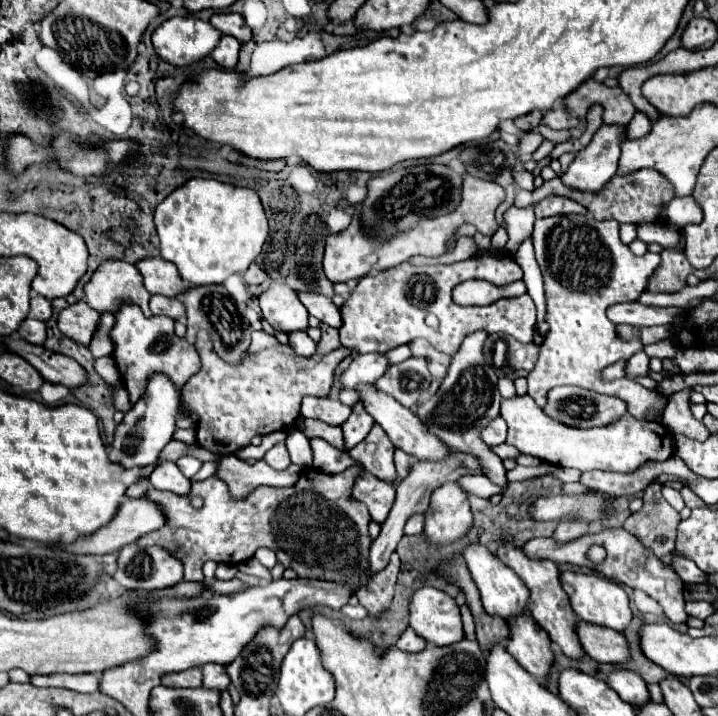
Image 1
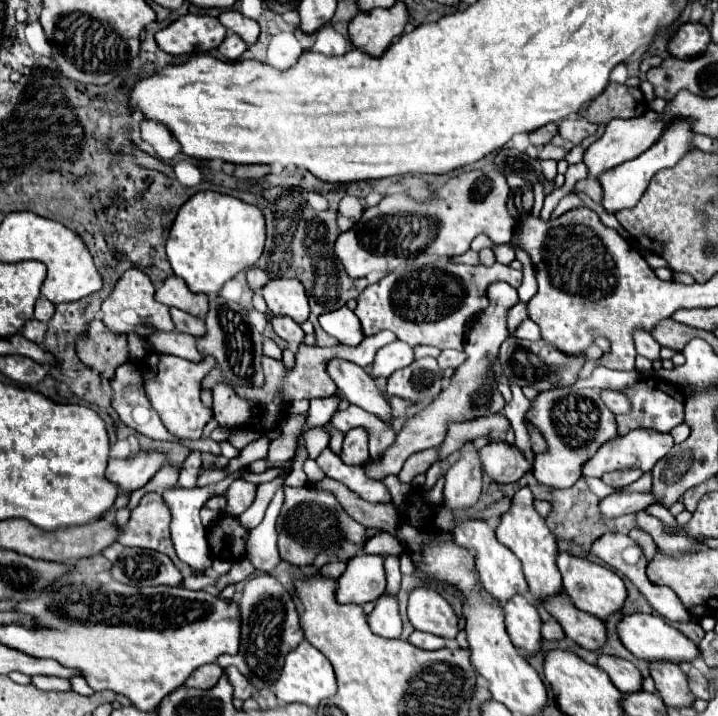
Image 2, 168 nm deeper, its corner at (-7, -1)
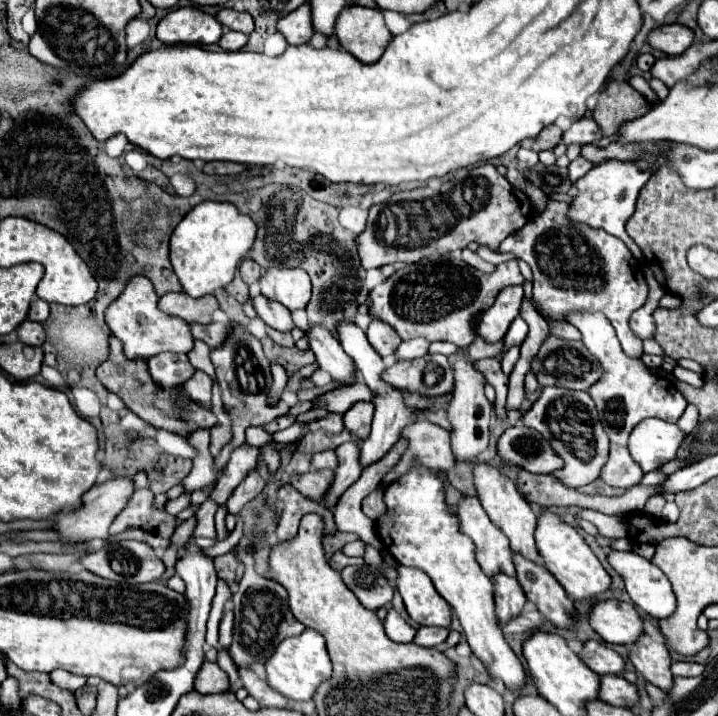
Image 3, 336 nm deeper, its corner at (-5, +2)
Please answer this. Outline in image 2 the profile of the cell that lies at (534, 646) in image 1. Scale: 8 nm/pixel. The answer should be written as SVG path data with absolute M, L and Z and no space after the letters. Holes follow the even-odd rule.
M515 595L515 599L507 603L505 627L513 645L521 649L527 657L537 655L541 651L541 617L527 597Z

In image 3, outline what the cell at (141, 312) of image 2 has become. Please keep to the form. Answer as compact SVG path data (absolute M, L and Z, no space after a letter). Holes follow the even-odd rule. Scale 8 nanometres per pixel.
M135 276L127 284L125 292L105 312L105 322L109 330L123 342L125 356L129 356L131 360L149 360L165 350L187 354L193 348L193 336L189 324L177 320L175 316L165 316L165 312L159 310L157 302L159 296L155 294L153 284L147 278Z

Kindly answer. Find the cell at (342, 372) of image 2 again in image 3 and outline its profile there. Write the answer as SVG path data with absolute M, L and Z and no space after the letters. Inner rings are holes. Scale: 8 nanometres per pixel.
M311 326L305 330L305 338L317 356L317 362L323 370L331 374L333 380L343 384L353 384L357 380L353 360L345 356L345 350L341 348L339 340L323 326Z

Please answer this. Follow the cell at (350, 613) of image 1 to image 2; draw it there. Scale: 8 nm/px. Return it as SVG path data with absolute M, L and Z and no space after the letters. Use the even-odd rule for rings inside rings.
M379 597L373 613L367 615L367 623L373 633L387 637L387 639L397 639L401 635L401 617L399 617L399 607L397 607L397 597Z

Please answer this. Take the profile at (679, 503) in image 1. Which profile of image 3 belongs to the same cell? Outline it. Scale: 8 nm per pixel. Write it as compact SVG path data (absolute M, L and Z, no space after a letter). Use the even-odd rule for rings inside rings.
M653 496L653 500L649 500L649 504L645 504L645 514L647 516L653 516L653 518L661 518L661 510L665 506L665 498L663 496Z

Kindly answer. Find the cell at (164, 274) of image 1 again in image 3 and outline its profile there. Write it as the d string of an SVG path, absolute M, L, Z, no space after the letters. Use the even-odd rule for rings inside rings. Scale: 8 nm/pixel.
M185 292L179 294L165 294L159 298L159 308L169 314L185 320L187 324L211 324L211 314L219 308L215 296L205 298L191 298Z

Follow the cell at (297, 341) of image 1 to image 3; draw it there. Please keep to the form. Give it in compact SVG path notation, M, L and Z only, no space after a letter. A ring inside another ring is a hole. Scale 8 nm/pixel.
M261 294L253 296L251 302L253 302L257 316L265 324L269 324L271 328L275 328L279 332L291 332L293 330L293 318L291 318L291 312L287 308L281 308L281 304L277 304Z

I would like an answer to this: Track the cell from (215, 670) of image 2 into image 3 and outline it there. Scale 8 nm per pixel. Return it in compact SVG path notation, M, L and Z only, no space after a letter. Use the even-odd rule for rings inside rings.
M203 662L197 680L195 680L195 690L199 694L219 694L229 690L229 678L227 674L215 664L215 662Z

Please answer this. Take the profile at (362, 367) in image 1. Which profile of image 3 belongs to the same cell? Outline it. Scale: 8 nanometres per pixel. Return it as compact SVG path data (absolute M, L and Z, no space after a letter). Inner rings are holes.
M415 338L415 340L407 340L407 342L401 342L395 356L397 360L413 360L413 358L421 358L429 352L429 340L423 340L423 338Z

